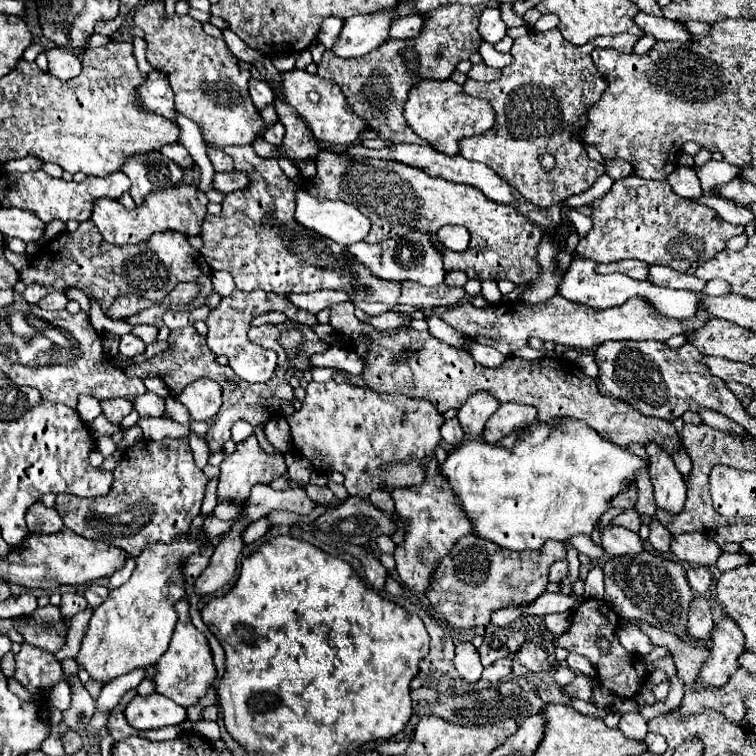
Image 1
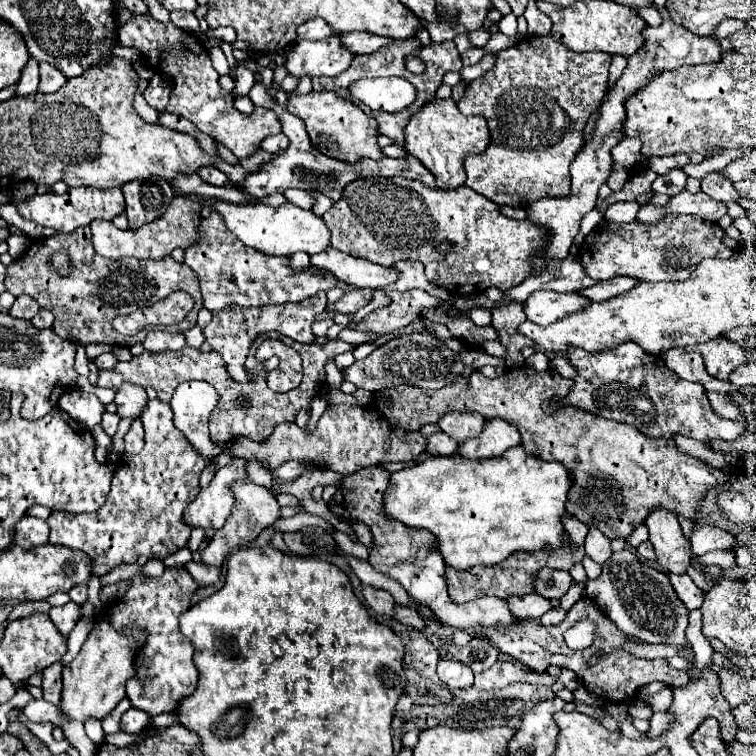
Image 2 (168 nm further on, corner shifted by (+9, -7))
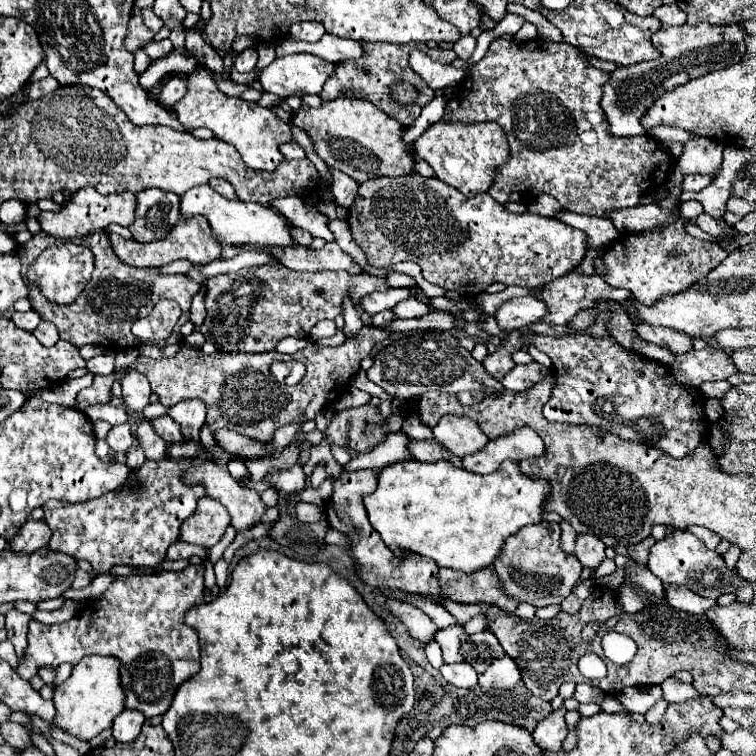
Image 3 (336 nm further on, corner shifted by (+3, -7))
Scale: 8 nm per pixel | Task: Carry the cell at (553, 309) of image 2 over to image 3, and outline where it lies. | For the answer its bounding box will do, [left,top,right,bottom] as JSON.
[495,296,545,332]

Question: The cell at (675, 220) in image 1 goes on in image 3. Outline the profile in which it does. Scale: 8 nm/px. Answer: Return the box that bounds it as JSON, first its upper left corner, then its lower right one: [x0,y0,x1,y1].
[603,218,729,306]

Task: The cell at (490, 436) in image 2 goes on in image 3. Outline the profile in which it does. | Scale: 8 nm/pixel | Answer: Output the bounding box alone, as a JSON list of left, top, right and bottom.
[463,426,543,474]

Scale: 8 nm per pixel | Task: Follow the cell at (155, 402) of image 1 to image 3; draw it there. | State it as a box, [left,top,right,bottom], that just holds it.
[121,370,151,412]

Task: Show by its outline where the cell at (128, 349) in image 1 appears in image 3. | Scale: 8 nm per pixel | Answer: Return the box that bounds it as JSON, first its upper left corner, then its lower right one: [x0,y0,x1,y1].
[87,352,115,376]

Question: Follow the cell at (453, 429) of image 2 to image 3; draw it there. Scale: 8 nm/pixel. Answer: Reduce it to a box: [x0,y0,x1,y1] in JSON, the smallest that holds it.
[433,416,489,458]

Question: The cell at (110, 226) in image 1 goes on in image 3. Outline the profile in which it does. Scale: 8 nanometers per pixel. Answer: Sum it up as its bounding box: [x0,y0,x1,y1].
[109,216,221,268]

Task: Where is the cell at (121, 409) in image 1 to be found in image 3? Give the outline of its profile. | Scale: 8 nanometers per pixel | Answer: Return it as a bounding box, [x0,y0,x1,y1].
[107,424,133,452]

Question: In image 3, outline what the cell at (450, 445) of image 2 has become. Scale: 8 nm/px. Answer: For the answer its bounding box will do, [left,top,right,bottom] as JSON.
[407,438,461,466]

